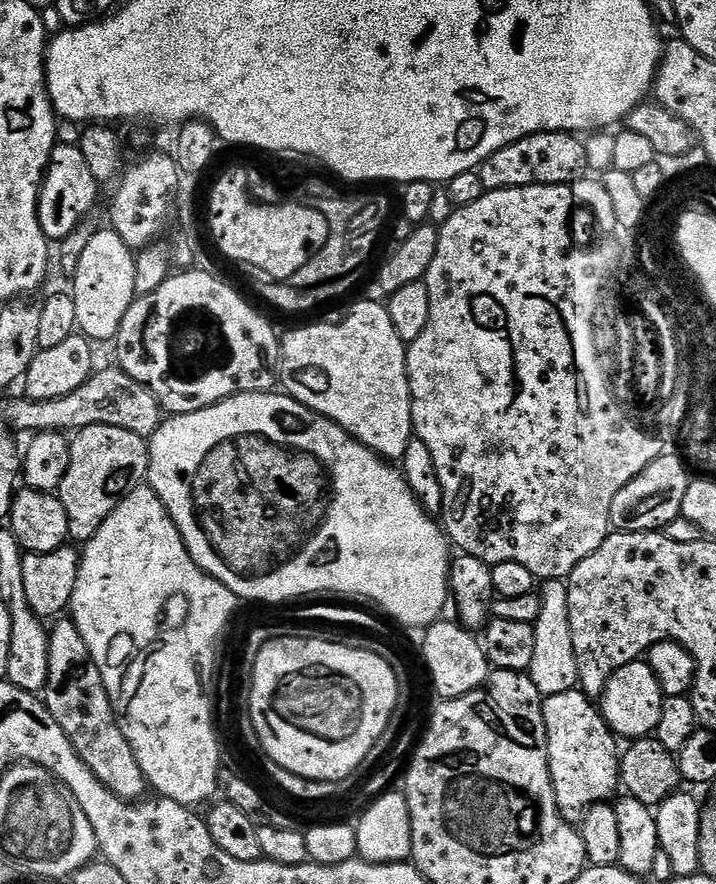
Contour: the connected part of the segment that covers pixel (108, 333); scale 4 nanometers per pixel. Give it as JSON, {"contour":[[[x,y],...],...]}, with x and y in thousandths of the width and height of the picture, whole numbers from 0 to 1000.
{"contour":[[[137,260],[109,296],[109,305],[98,314],[98,329],[103,337],[103,346],[109,351],[108,372],[122,380],[124,386],[161,386],[165,369],[170,360],[176,360],[176,351],[190,339],[187,324],[187,305],[190,290],[186,282],[165,269],[165,265],[155,260]]]}

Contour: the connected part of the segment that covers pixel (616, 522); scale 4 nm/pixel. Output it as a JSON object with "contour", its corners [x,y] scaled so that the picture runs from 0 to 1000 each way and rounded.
{"contour":[[[923,514],[913,523],[908,523],[908,527],[902,527],[902,532],[897,532],[897,536],[891,536],[891,541],[874,545],[874,550],[863,554],[863,560],[858,562],[852,572],[852,586],[859,601],[920,602],[948,586],[953,563],[958,563],[964,535],[962,526],[948,515],[944,516]]]}

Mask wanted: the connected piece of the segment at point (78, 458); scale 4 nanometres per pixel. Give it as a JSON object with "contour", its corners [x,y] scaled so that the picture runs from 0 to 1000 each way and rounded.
{"contour":[[[120,482],[99,494],[98,532],[87,541],[82,563],[92,577],[95,604],[102,612],[122,613],[137,595],[154,586],[165,568],[207,542],[207,498],[170,486],[170,482]]]}

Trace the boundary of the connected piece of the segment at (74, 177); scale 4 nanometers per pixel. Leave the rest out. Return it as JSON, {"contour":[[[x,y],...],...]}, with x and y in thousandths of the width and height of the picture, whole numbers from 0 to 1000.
{"contour":[[[80,162],[61,197],[61,207],[56,209],[56,232],[53,247],[59,260],[68,274],[82,274],[94,269],[98,260],[103,260],[115,250],[124,248],[128,234],[134,231],[134,213],[137,205],[126,197],[126,188],[120,179],[115,179],[115,170],[105,162]]]}

